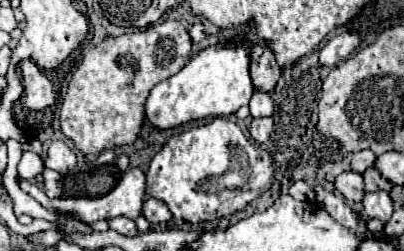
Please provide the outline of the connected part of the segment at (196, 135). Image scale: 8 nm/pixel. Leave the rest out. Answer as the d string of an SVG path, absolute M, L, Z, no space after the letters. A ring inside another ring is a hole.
M216 117L206 125L174 135L162 151L154 155L146 173L146 193L164 201L172 211L176 228L186 231L190 225L226 219L244 209L250 201L266 193L272 181L274 169L270 153L260 149L260 145L250 143L234 121ZM230 165L232 177L220 177Z

